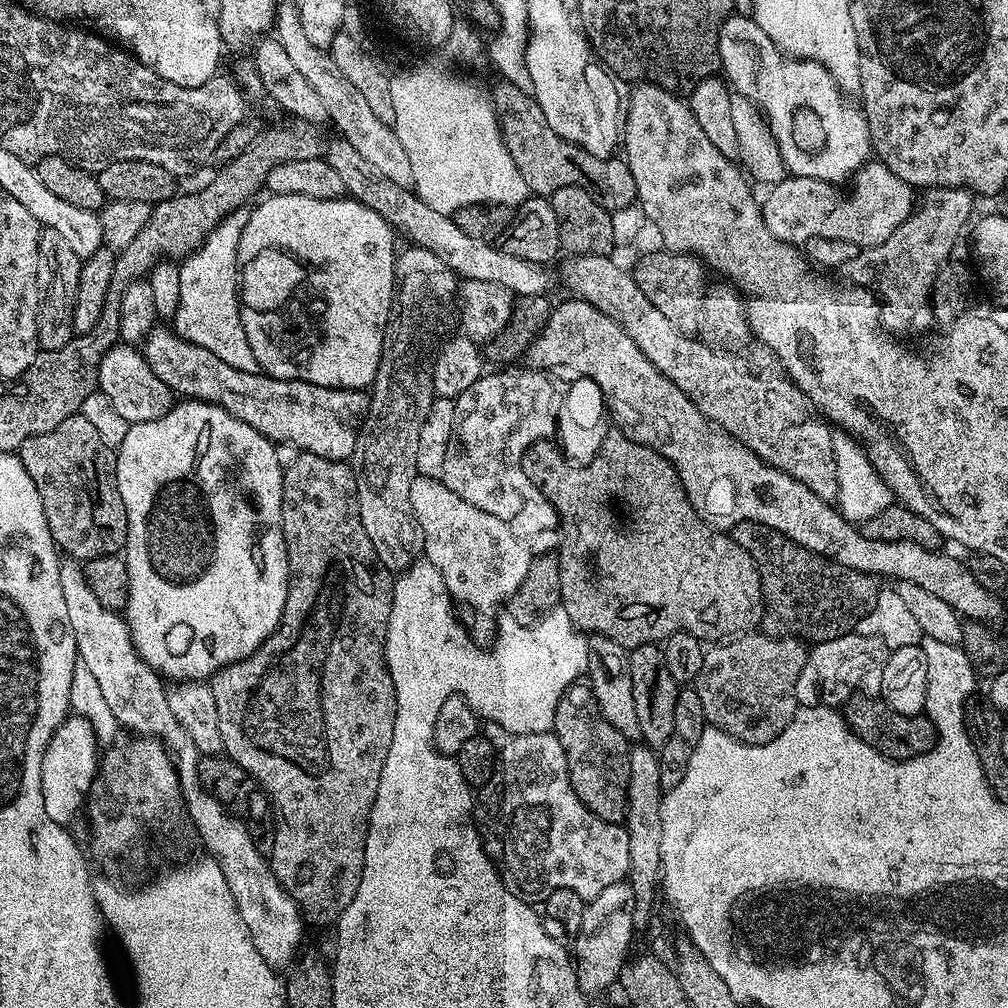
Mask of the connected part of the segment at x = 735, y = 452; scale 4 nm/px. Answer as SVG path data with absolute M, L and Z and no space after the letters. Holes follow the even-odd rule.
M567 298L559 305L553 307L548 316L546 326L534 338L534 342L529 346L526 353L527 367L532 370L553 370L552 368L569 368L569 373L577 377L592 379L600 384L601 394L605 401L610 402L611 415L620 419L618 424L619 431L625 432L628 436L638 435L643 430L663 432L670 440L680 440L680 462L688 462L694 458L716 458L714 466L720 480L716 480L708 492L708 502L706 508L708 513L704 519L709 521L713 528L717 530L731 530L735 524L743 520L753 520L762 522L806 546L806 550L814 550L818 554L838 561L842 566L853 568L859 572L866 572L869 576L883 578L883 576L893 576L893 581L914 582L914 586L922 586L922 590L930 590L937 598L942 598L942 602L949 604L955 612L960 613L961 617L969 620L979 620L981 624L989 626L995 625L995 620L1003 614L1004 608L1000 605L1001 597L995 592L986 590L970 574L967 563L963 559L955 560L952 556L947 556L944 550L933 550L923 548L909 540L899 540L898 542L882 542L881 540L868 540L860 532L859 527L853 521L844 519L839 511L829 501L818 498L814 490L802 486L794 478L790 478L785 472L779 472L774 466L770 466L766 461L758 459L756 455L742 442L738 442L729 432L722 431L721 428L710 426L708 421L699 410L688 401L688 396L670 382L656 367L651 364L630 342L630 334L618 326L602 310L590 306L585 300L579 298ZM710 514L734 514L734 516L715 516L710 521Z

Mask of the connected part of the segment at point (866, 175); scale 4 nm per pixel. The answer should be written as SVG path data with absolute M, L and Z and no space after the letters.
M879 162L865 164L855 176L851 177L851 184L852 189L849 190L848 196L839 200L832 193L835 192L833 185L824 180L791 174L785 175L783 180L771 185L769 192L772 193L765 200L763 197L762 211L766 230L770 230L773 238L780 240L783 244L802 246L810 238L822 238L856 244L860 250L863 250L870 246L878 246L878 242L886 242L886 238L890 238L890 234L894 234L894 230L898 226L902 226L902 222L906 222L906 218L912 215L914 211L914 196L912 200L914 189L912 185L902 182L902 178L895 176L885 164Z

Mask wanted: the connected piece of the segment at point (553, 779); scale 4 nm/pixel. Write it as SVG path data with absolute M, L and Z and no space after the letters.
M520 732L516 734L513 740L506 741L504 749L502 747L499 749L490 780L486 782L483 788L479 789L477 796L480 797L477 800L475 797L474 815L476 829L480 831L484 849L488 851L488 856L500 872L504 885L520 900L540 902L554 890L565 888L566 890L574 890L574 894L578 894L587 902L594 899L598 894L602 894L602 890L606 890L606 886L614 886L614 882L627 877L628 867L630 866L630 838L628 837L627 827L624 824L611 824L602 818L598 818L580 801L578 794L574 794L574 786L570 782L570 774L566 766L566 750L562 750L562 742L558 742L558 738L552 732Z

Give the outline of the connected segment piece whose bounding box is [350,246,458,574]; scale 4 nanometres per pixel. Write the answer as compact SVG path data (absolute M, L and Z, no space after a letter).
M408 246L408 249L401 251L397 255L396 262L396 283L394 285L394 303L388 318L388 326L384 330L384 345L382 346L382 354L378 362L378 370L376 377L372 379L370 385L370 399L368 402L368 415L364 417L364 422L360 426L358 434L358 442L354 446L354 454L350 458L352 465L352 473L356 479L356 489L358 490L358 510L362 518L362 526L366 526L366 535L370 537L370 542L374 542L374 550L378 550L378 558L388 567L388 571L393 574L404 572L408 567L418 559L424 550L424 531L418 526L418 518L414 514L414 506L410 502L410 482L414 482L414 478L418 474L416 471L416 463L418 462L418 434L422 431L422 422L426 422L426 414L430 414L430 406L434 399L434 389L432 387L432 365L434 363L434 353L438 348L438 339L432 332L444 332L448 328L448 323L453 323L454 313L458 308L458 277L455 272L450 270L450 266L446 266L446 262L442 262L442 258L438 258L438 254L430 254L430 250L425 248L417 248Z

